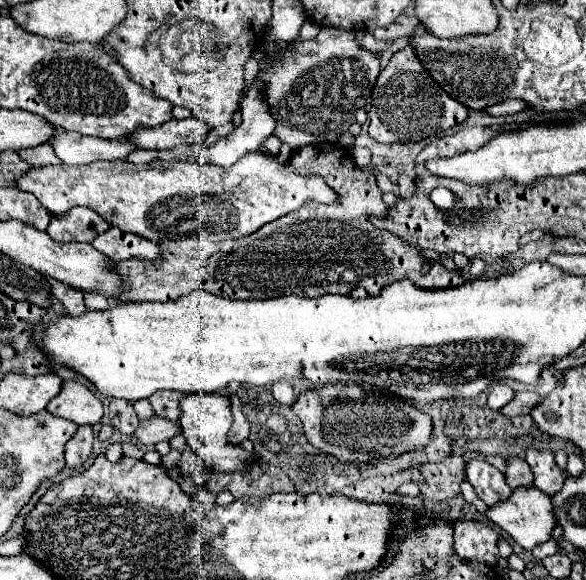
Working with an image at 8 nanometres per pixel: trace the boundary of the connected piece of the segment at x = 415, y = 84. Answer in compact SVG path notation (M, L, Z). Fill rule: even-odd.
M406 46L390 58L388 66L378 76L378 82L370 98L368 132L376 142L406 144L406 142L418 142L428 136L434 136L436 132L448 130L464 122L466 116L468 116L468 108L462 106L460 102L454 102L422 66L414 46Z

